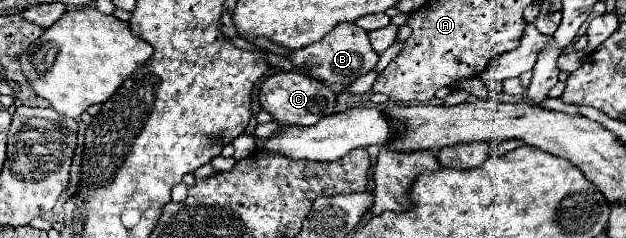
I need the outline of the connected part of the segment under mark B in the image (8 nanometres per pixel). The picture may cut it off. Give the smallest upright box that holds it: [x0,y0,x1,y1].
[290,23,378,91]

